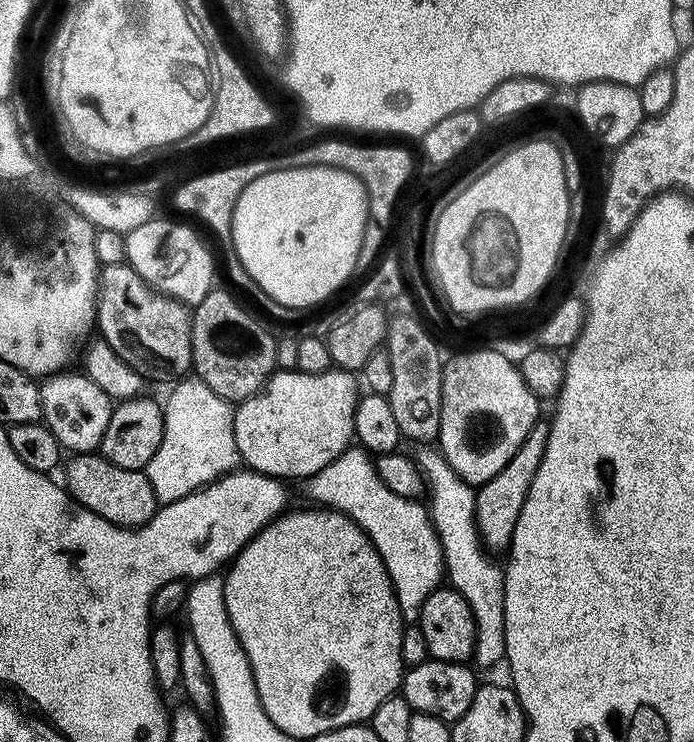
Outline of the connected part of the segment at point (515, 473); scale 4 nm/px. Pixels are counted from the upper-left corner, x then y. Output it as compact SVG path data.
M538 422L530 430L526 442L518 446L518 454L482 485L476 488L476 528L481 537L504 536L511 538L514 526L518 522L518 514L526 502L526 494L530 490L530 482L534 482L534 474L538 474L538 466L542 462L542 454L548 441L548 424Z

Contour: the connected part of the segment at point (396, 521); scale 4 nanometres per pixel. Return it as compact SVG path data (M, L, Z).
M359 446L338 454L333 467L318 470L307 477L306 484L310 493L317 494L317 505L342 512L360 525L390 574L400 615L408 622L419 621L420 607L435 588L441 587L445 575L442 546L429 509L419 499L394 494L376 472L373 457Z

